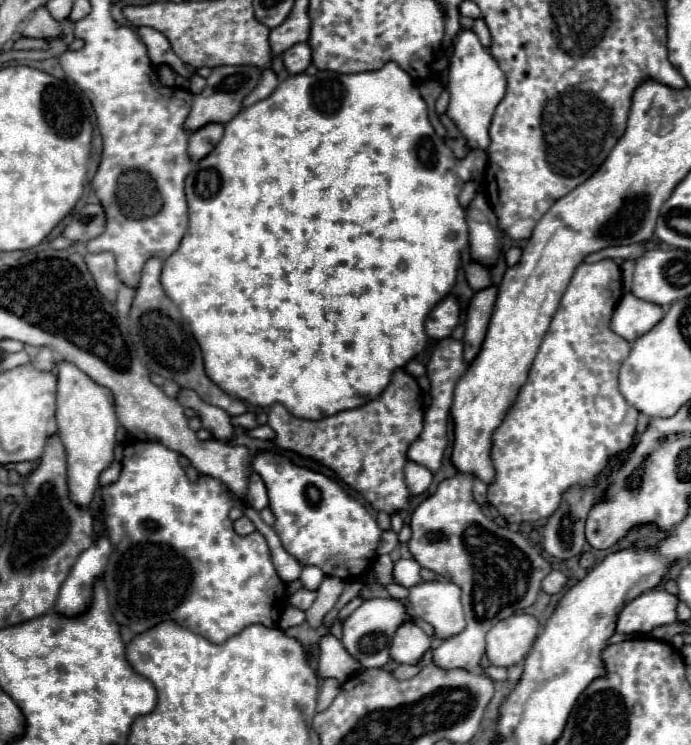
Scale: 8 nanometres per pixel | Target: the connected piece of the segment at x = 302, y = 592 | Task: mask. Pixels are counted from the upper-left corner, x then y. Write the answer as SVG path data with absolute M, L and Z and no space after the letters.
M299 589L295 595L289 595L289 605L301 609L301 611L307 611L315 601L315 593L313 591L307 591L307 589Z

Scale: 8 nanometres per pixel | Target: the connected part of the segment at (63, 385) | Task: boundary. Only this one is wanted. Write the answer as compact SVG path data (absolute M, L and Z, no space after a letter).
M67 361L59 363L57 377L57 427L67 451L69 497L75 505L87 509L99 489L99 475L113 463L115 433L119 425L113 393L107 387L95 385L85 373L79 373L79 369Z

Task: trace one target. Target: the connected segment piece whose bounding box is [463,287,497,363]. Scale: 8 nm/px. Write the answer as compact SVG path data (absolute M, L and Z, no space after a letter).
M495 287L485 289L483 293L475 293L467 309L467 325L465 325L465 337L463 337L465 363L471 363L483 345L495 299L497 299L497 289Z

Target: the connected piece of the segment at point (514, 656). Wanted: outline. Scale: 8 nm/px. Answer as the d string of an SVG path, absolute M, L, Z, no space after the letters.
M511 615L491 627L487 633L487 657L491 665L511 667L521 663L539 633L539 621L533 615Z

